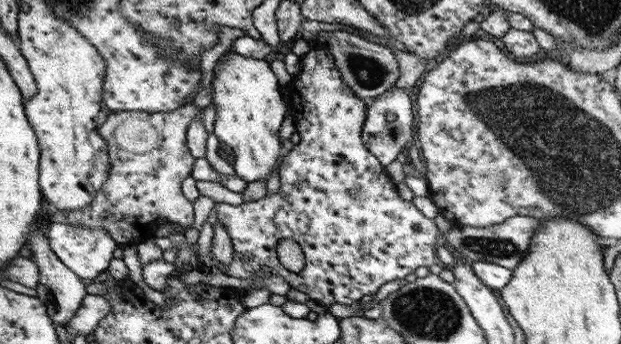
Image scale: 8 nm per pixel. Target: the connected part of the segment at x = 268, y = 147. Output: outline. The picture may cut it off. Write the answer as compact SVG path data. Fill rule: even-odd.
M232 50L231 53L222 55L217 61L217 65L213 70L212 84L212 100L216 109L216 118L214 122L214 134L220 141L224 142L232 148L235 154L234 170L236 176L245 180L247 183L254 181L268 180L270 173L276 168L276 162L280 158L280 124L286 116L286 104L284 98L280 94L278 80L274 76L274 72L270 70L268 62L265 59L257 59L242 56Z

